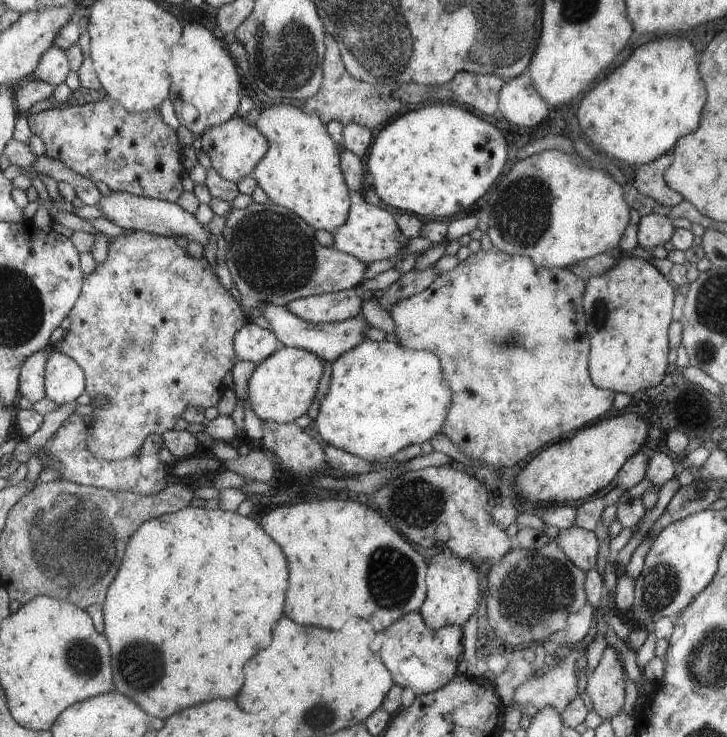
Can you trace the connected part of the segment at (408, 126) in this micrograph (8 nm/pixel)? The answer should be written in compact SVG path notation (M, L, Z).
M430 104L394 118L394 122L390 122L385 130L375 133L370 152L366 155L365 169L372 174L371 188L390 210L440 220L456 216L464 208L472 206L478 198L482 198L502 174L506 160L506 140L494 124L488 124L482 118L464 112L464 108L460 106Z

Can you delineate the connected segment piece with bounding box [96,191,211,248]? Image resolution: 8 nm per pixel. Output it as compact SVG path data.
M110 191L101 196L96 204L102 212L103 218L120 226L123 230L141 230L151 232L155 235L171 236L174 238L181 235L187 236L189 242L194 241L201 244L208 244L210 232L208 228L198 222L198 219L189 212L186 212L178 203L161 201L150 197L139 197L127 192Z

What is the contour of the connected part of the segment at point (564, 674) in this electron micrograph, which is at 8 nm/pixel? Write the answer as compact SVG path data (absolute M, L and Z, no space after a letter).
M575 649L555 666L549 667L543 675L530 678L516 688L513 700L518 706L533 704L541 711L551 706L561 714L579 696L580 690L576 677L576 661L586 651Z

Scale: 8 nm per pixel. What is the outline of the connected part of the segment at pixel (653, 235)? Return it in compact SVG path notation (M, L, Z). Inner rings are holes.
M660 214L642 216L638 222L637 243L640 248L652 251L658 246L669 246L669 241L676 233L673 220Z

